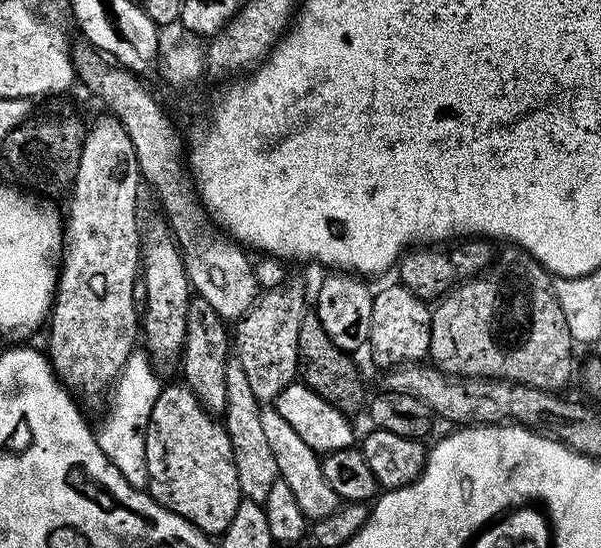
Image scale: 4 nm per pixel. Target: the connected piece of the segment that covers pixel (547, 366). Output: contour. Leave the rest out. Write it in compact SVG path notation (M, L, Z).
M507 247L503 254L495 262L488 264L483 272L470 281L456 285L446 297L442 298L431 311L431 351L430 364L443 373L462 375L465 377L500 377L502 381L516 381L522 385L536 385L538 389L548 391L563 391L571 381L571 347L573 340L570 335L569 325L565 321L565 314L561 304L555 298L552 274L544 269L542 263L530 257L525 250L518 247Z

